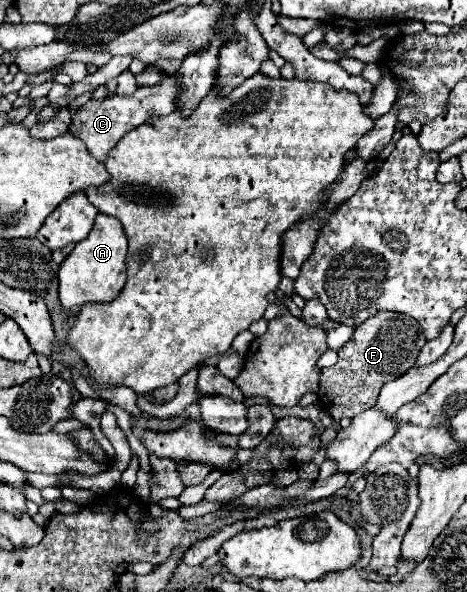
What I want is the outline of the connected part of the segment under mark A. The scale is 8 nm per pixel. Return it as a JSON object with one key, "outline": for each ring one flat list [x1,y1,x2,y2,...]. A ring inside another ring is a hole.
{"outline":[[97,214,91,234,75,244,73,252,59,266,59,302,65,310,79,308,83,304,105,304,119,296,125,286,125,254,127,254,127,236,123,224,107,214]]}

